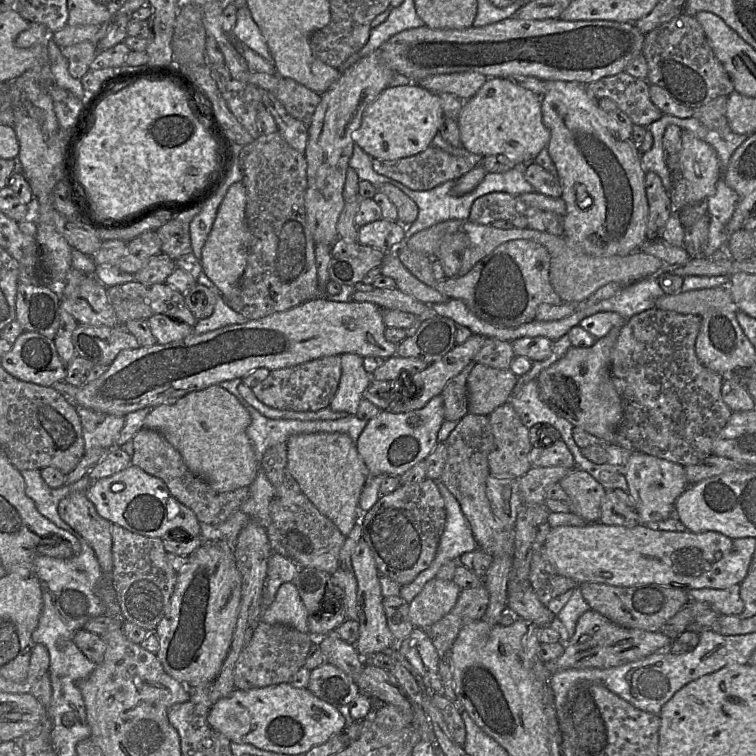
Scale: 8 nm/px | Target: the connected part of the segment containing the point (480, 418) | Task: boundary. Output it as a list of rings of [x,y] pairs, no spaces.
[[[467,413],[443,443],[446,462],[439,480],[459,502],[478,548],[494,556],[503,551],[504,527],[494,516],[486,496],[486,481],[490,475],[488,455],[494,444],[488,416]]]

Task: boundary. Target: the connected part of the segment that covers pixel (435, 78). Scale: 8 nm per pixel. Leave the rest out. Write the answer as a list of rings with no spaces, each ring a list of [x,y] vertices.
[[[460,72],[428,76],[416,83],[432,93],[450,93],[467,101],[487,80],[488,77],[478,72]]]

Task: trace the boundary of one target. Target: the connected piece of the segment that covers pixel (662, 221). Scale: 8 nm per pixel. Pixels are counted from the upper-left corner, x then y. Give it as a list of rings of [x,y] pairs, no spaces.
[[[646,172],[645,191],[649,206],[646,240],[655,241],[661,239],[666,222],[674,208],[669,191],[655,172]]]

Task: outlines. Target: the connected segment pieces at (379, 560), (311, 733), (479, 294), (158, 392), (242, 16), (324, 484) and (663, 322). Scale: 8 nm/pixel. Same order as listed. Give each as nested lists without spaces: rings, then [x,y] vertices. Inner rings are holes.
[[[425,478],[419,483],[401,484],[395,491],[381,495],[377,502],[362,514],[362,538],[368,545],[380,575],[384,575],[400,586],[411,583],[432,563],[446,522],[444,500],[436,483]]]
[[[289,683],[248,690],[236,688],[229,696],[211,706],[207,721],[212,729],[220,732],[233,743],[251,744],[262,750],[288,755],[304,755],[313,747],[327,742],[346,727],[345,718],[336,707],[316,697],[307,688],[295,688]]]
[[[516,239],[502,243],[467,274],[443,280],[436,280],[432,273],[432,260],[437,258],[415,252],[404,244],[395,252],[421,282],[450,299],[461,299],[476,316],[494,325],[516,328],[534,321],[539,305],[563,303],[550,282],[550,254],[543,245],[532,240]]]
[[[318,297],[289,310],[273,313],[261,319],[249,320],[244,324],[228,325],[203,334],[193,333],[183,340],[168,344],[122,350],[98,379],[83,386],[73,386],[60,381],[54,383],[52,387],[76,406],[124,417],[130,412],[143,408],[152,409],[226,380],[242,379],[258,368],[267,368],[272,371],[344,353],[357,354],[362,358],[390,358],[396,355],[398,344],[385,338],[385,329],[382,309],[374,303],[336,302],[325,297]]]
[[[246,6],[237,8],[237,22],[231,34],[228,35],[230,35],[232,39],[237,39],[262,58],[273,64],[273,59],[264,37]]]
[[[342,433],[292,435],[287,440],[287,469],[305,496],[321,514],[329,518],[347,536],[359,516],[359,498],[370,476],[356,443]]]
[[[653,308],[642,313],[634,315],[629,320],[626,320],[622,326],[620,334],[611,355],[611,378],[612,382],[618,391],[623,407],[623,418],[615,432],[615,442],[612,444],[620,445],[631,452],[642,452],[651,456],[665,459],[683,467],[695,465],[712,454],[712,445],[720,431],[728,422],[733,411],[723,401],[721,390],[724,383],[724,378],[718,373],[705,367],[697,358],[695,352],[695,343],[700,330],[702,317],[692,314],[680,314],[674,311],[661,310]]]

